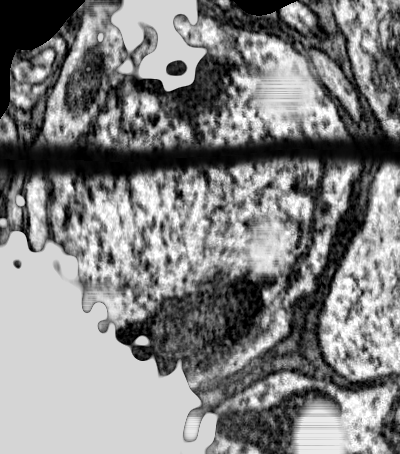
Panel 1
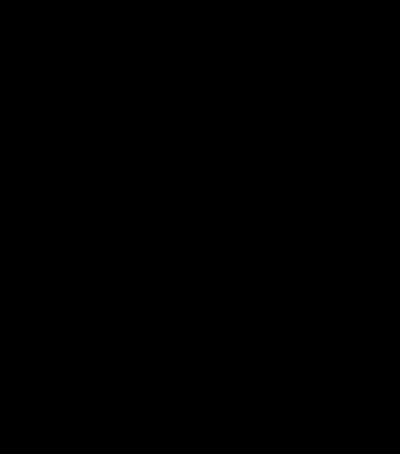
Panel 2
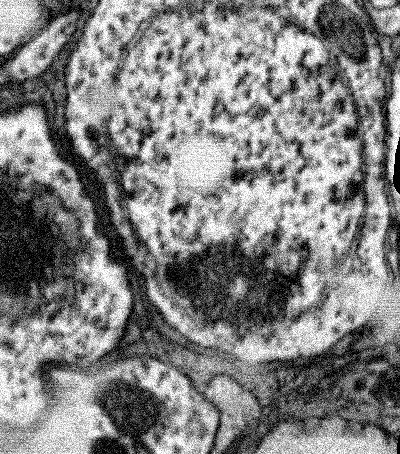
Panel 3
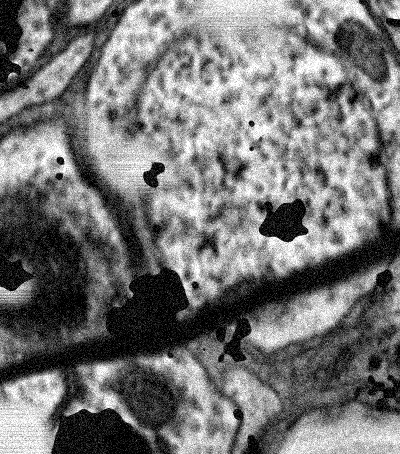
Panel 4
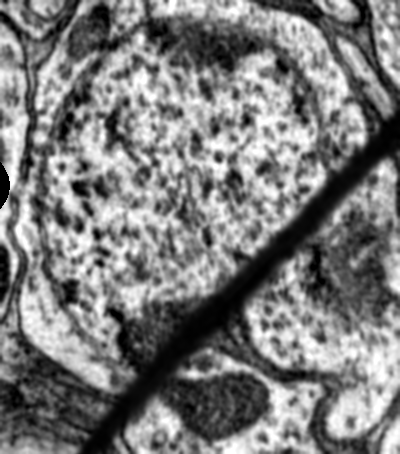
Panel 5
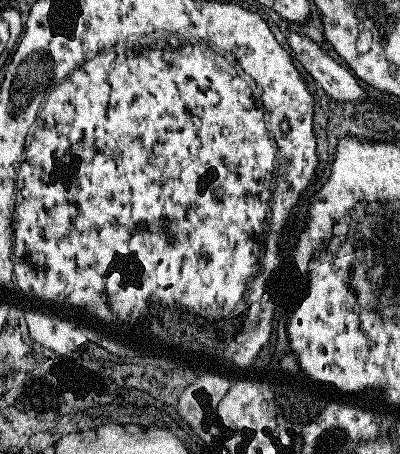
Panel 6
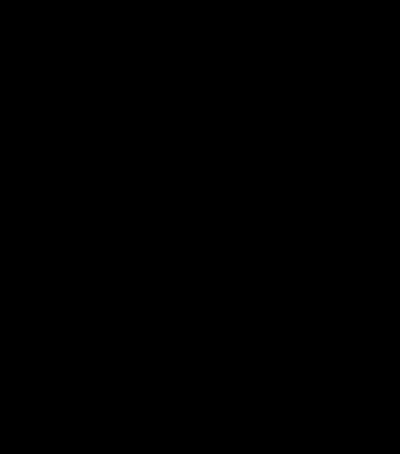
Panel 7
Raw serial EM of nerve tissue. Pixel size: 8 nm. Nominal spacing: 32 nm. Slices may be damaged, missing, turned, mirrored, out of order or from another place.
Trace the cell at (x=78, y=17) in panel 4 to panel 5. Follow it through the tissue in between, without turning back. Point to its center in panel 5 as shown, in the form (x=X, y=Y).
(x=330, y=0)

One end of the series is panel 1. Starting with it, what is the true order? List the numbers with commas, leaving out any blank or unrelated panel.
1, 5, 6, 3, 4

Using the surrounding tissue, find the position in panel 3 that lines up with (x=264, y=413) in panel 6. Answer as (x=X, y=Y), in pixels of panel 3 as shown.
(x=173, y=421)

